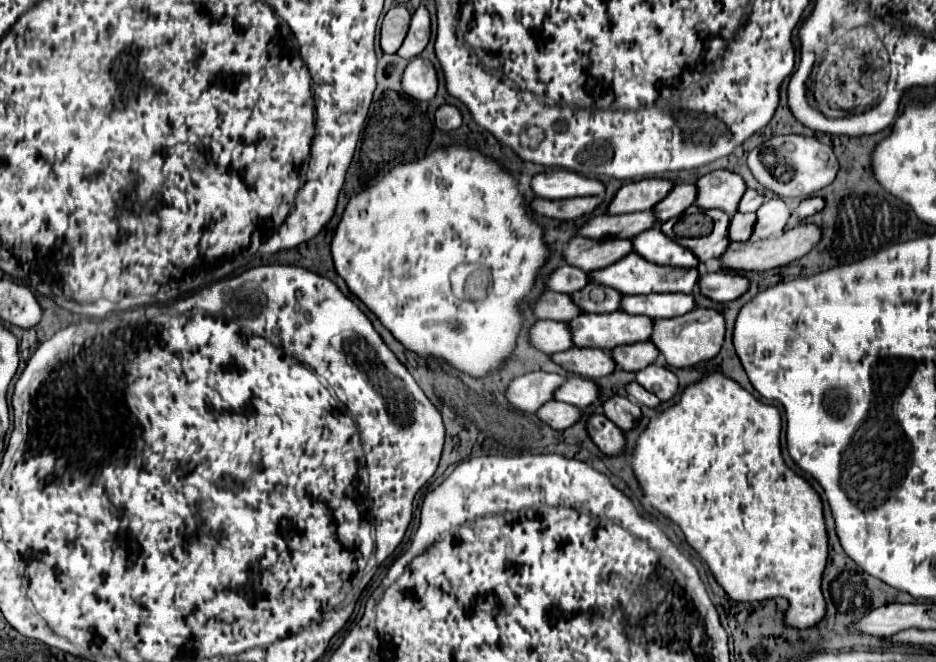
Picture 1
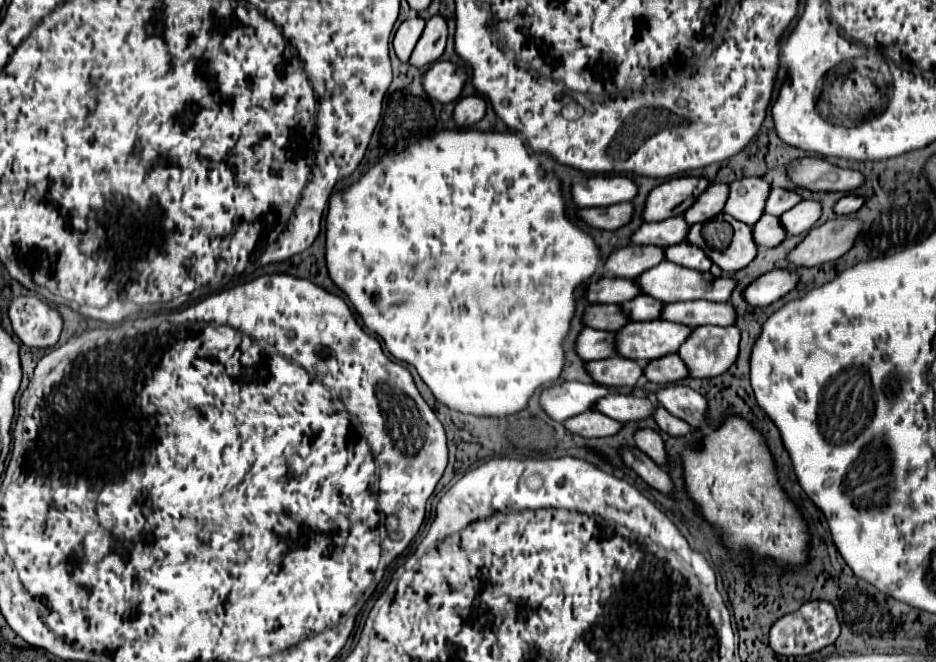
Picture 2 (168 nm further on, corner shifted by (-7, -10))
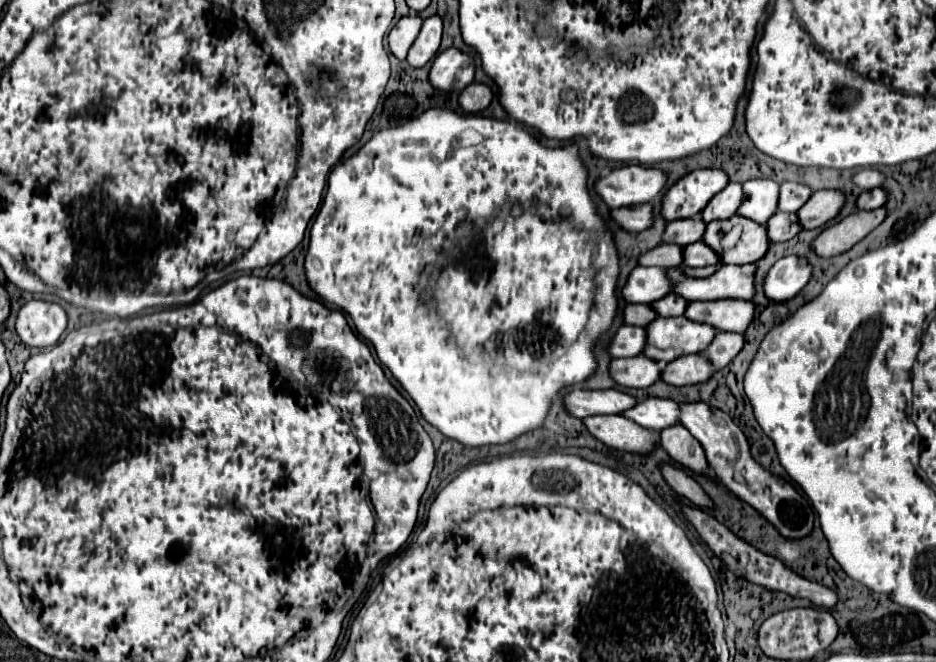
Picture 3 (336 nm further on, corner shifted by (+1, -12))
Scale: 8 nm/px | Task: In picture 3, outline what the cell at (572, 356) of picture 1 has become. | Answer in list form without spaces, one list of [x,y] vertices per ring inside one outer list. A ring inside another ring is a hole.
[[[615,358],[609,364],[609,376],[625,388],[647,388],[655,380],[659,380],[661,364],[645,358]]]

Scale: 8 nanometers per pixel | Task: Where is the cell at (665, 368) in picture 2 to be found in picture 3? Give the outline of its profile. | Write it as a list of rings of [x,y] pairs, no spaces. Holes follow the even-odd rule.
[[[693,354],[669,362],[661,370],[661,380],[671,386],[689,386],[689,384],[705,382],[711,374],[713,368],[709,368],[709,362],[701,354]]]

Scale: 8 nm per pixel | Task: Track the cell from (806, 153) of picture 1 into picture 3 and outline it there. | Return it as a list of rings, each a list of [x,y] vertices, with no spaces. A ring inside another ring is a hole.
[[[861,170],[853,176],[853,184],[859,186],[861,190],[877,188],[877,186],[881,186],[881,180],[883,180],[883,174],[877,170]]]

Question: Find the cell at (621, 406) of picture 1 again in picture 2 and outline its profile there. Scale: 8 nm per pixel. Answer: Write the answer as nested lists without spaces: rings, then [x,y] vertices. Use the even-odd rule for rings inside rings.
[[[639,430],[635,434],[635,444],[639,450],[643,450],[655,464],[659,466],[665,466],[667,464],[667,450],[665,450],[665,444],[661,440],[661,436],[655,432],[655,430]]]

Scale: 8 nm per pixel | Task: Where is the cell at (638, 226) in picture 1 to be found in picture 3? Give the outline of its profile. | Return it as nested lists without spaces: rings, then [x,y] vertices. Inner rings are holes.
[[[695,216],[695,218],[685,218],[685,220],[673,220],[665,224],[663,230],[663,244],[677,244],[677,246],[687,246],[697,240],[701,240],[701,232],[705,230],[705,222]]]

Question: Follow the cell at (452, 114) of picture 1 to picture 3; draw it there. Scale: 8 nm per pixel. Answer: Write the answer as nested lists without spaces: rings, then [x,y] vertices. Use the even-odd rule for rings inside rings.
[[[469,84],[461,94],[459,94],[459,108],[465,114],[477,114],[489,106],[493,98],[493,92],[483,86],[483,84]]]

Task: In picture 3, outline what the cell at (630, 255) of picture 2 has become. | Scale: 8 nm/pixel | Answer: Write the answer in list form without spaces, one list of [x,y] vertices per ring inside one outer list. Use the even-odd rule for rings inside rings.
[[[675,244],[655,246],[653,250],[639,254],[639,264],[641,266],[661,266],[661,268],[681,266],[681,248],[677,248]]]

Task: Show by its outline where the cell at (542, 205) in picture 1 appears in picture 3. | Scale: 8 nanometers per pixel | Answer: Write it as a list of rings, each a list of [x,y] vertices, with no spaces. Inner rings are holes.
[[[635,204],[611,210],[611,220],[627,232],[641,232],[651,226],[651,204]]]

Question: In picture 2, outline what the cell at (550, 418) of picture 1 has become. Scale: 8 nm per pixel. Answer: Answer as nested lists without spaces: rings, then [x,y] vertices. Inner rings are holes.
[[[587,410],[579,416],[565,420],[565,428],[585,438],[605,438],[605,436],[615,436],[623,428],[623,424],[597,410]]]

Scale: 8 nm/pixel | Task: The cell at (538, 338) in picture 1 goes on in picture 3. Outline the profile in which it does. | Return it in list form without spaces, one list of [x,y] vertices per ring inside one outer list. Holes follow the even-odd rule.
[[[621,326],[609,344],[609,356],[611,358],[639,356],[643,346],[645,346],[645,328]]]

